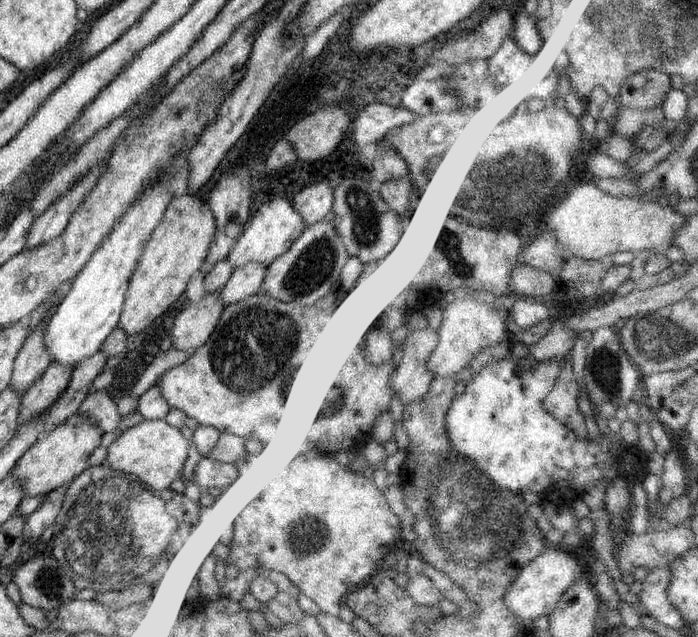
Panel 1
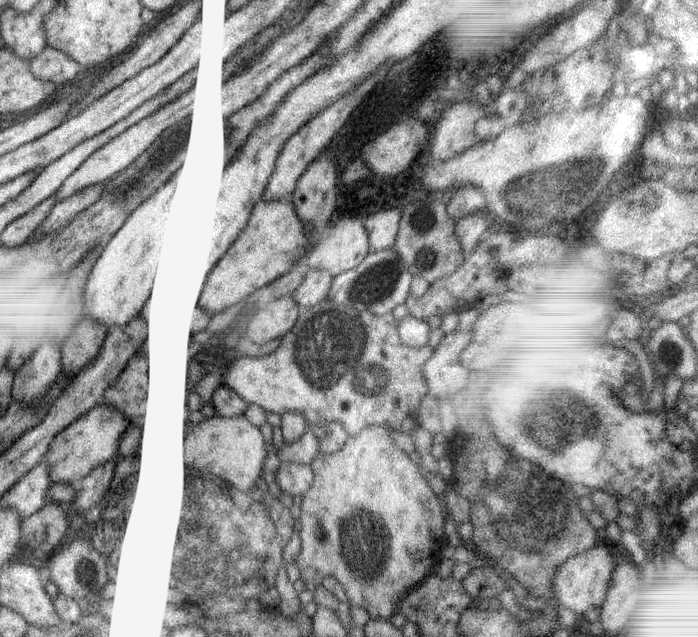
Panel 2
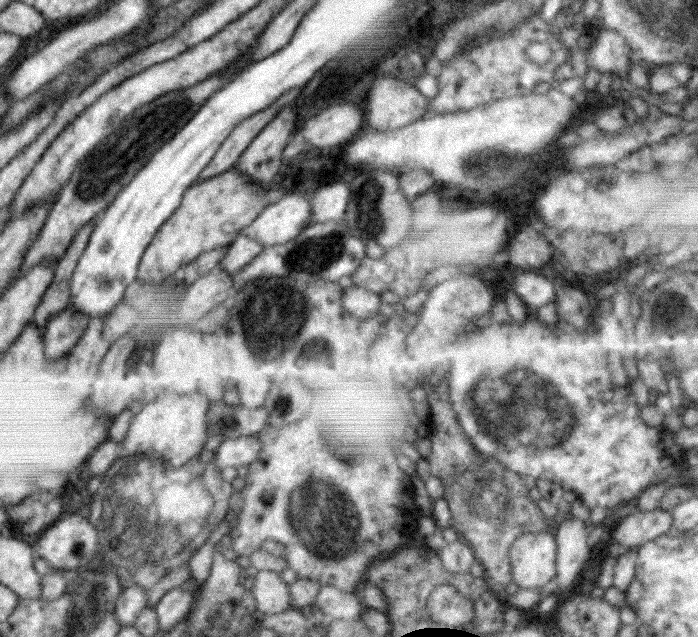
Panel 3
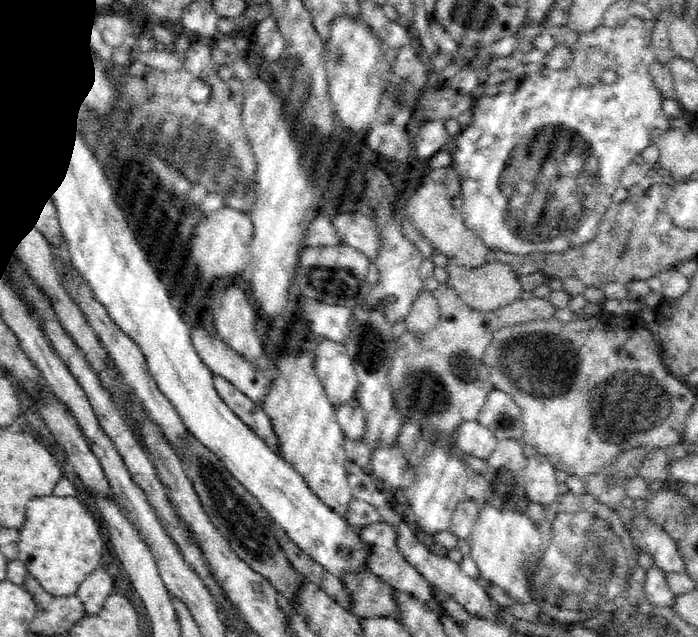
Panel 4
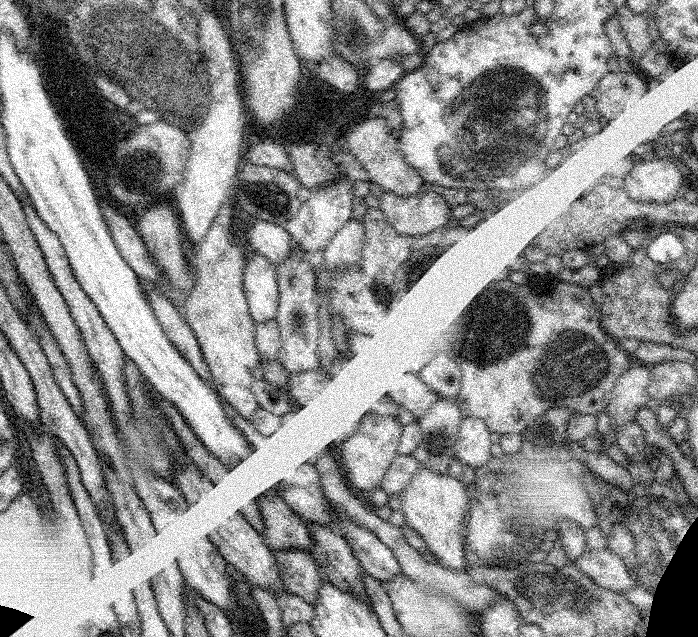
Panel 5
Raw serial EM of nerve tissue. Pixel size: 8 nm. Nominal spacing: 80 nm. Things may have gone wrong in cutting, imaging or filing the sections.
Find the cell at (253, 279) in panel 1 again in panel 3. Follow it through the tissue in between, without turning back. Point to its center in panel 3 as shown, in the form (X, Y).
(243, 251)

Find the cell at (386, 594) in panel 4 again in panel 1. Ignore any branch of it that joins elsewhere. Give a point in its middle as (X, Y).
(56, 380)

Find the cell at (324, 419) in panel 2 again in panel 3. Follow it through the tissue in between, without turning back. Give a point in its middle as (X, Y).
(290, 333)

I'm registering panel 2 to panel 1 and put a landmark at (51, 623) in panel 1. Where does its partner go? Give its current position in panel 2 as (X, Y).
(92, 617)

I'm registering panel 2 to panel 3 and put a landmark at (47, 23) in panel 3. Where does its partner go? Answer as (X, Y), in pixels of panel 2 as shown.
(77, 66)

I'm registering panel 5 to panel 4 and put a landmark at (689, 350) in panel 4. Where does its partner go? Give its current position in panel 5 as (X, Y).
(630, 314)

